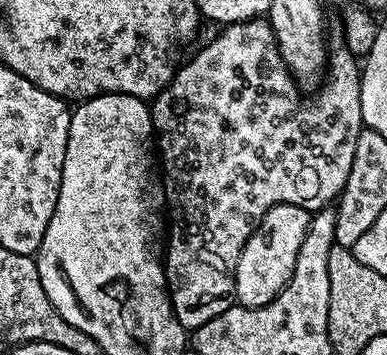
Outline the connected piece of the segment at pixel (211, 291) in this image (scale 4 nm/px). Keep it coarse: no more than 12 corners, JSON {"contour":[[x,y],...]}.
{"contour":[[268,17],[230,22],[151,102],[169,301],[234,305],[272,206],[326,209],[362,67],[314,98]]}

